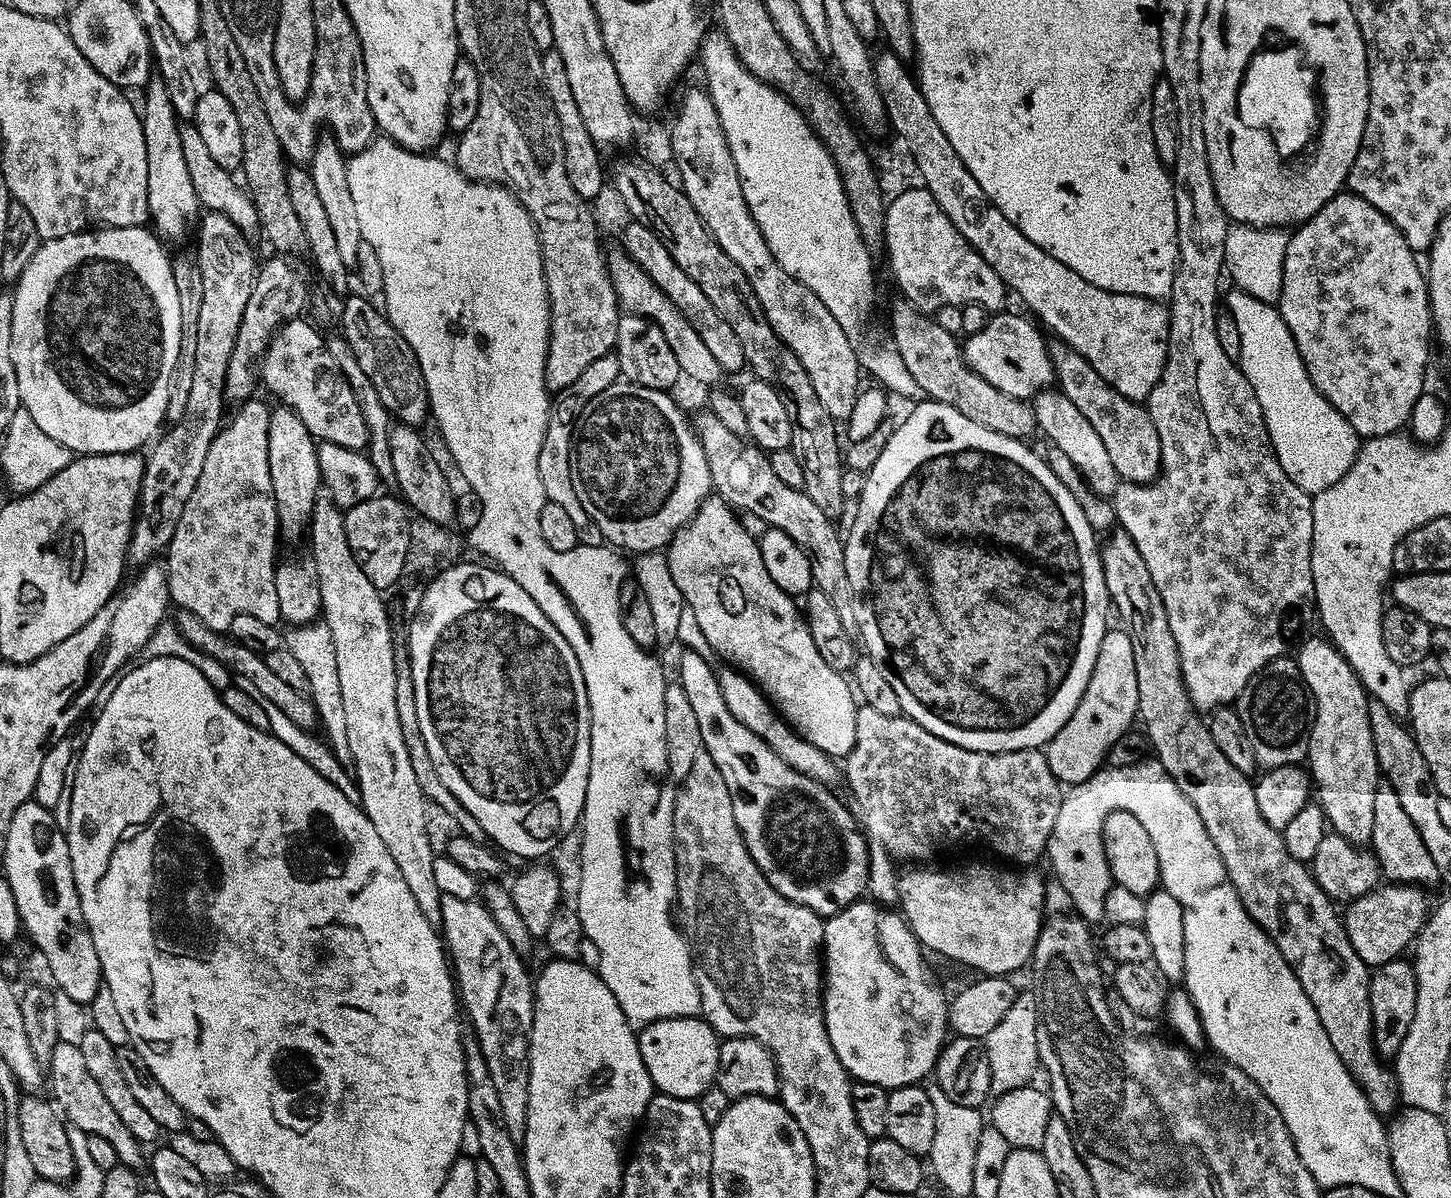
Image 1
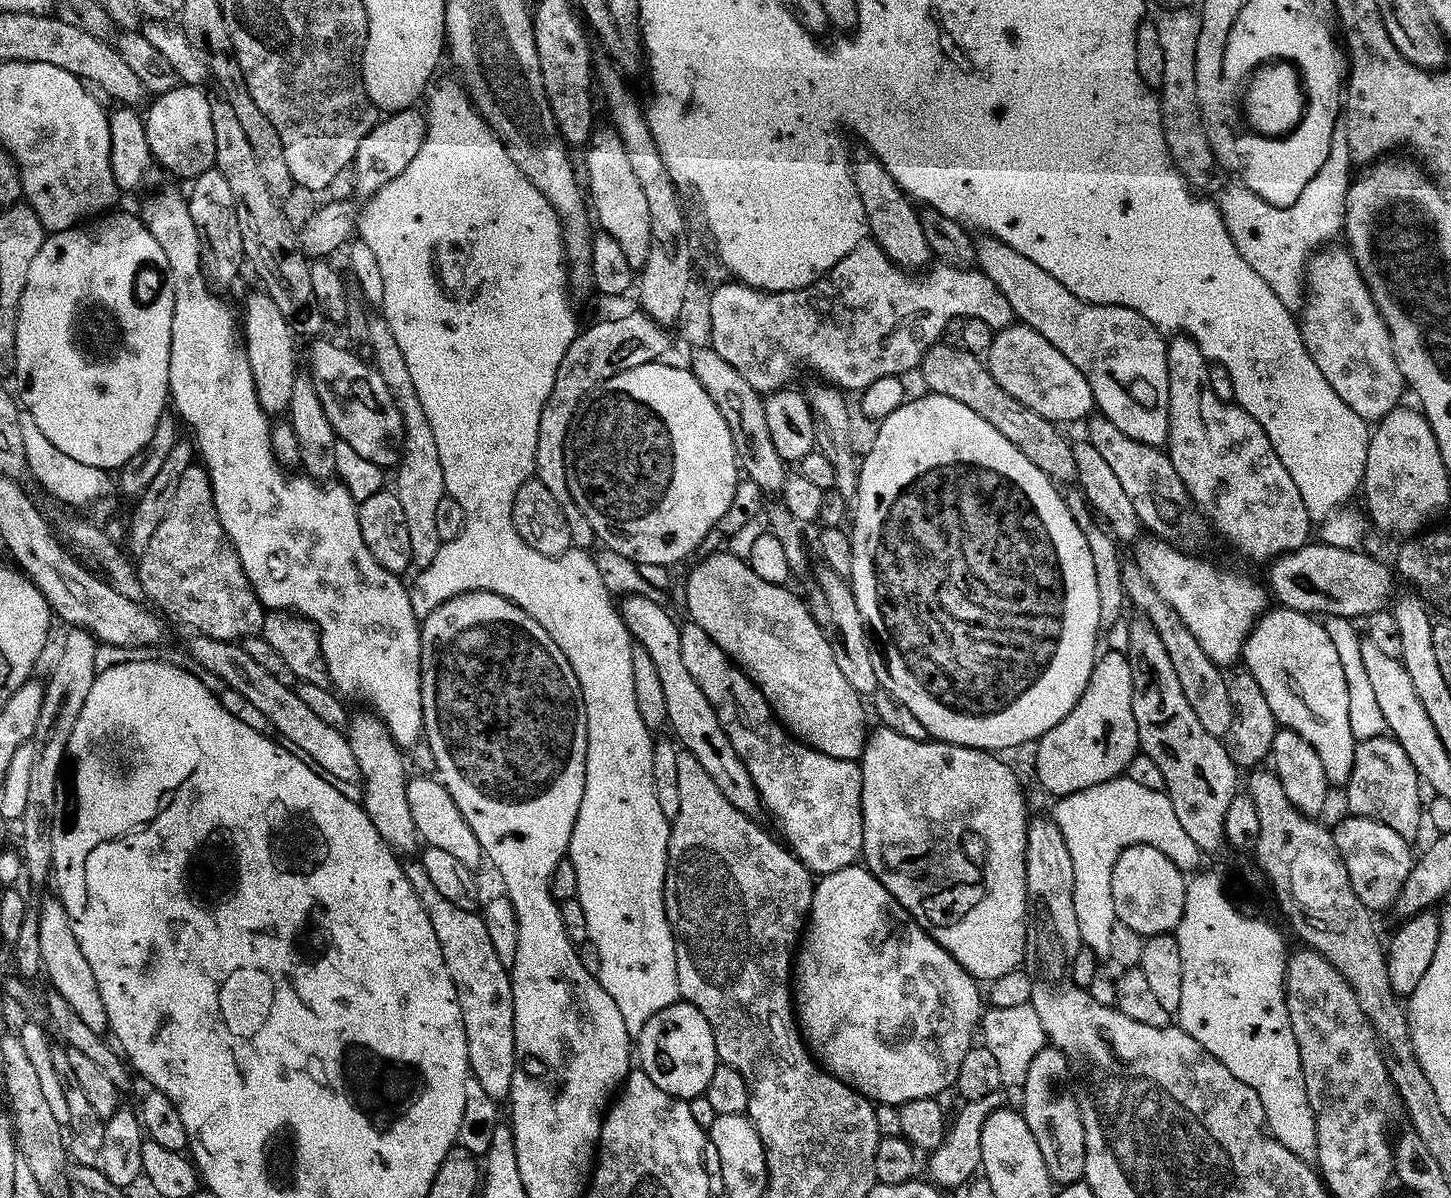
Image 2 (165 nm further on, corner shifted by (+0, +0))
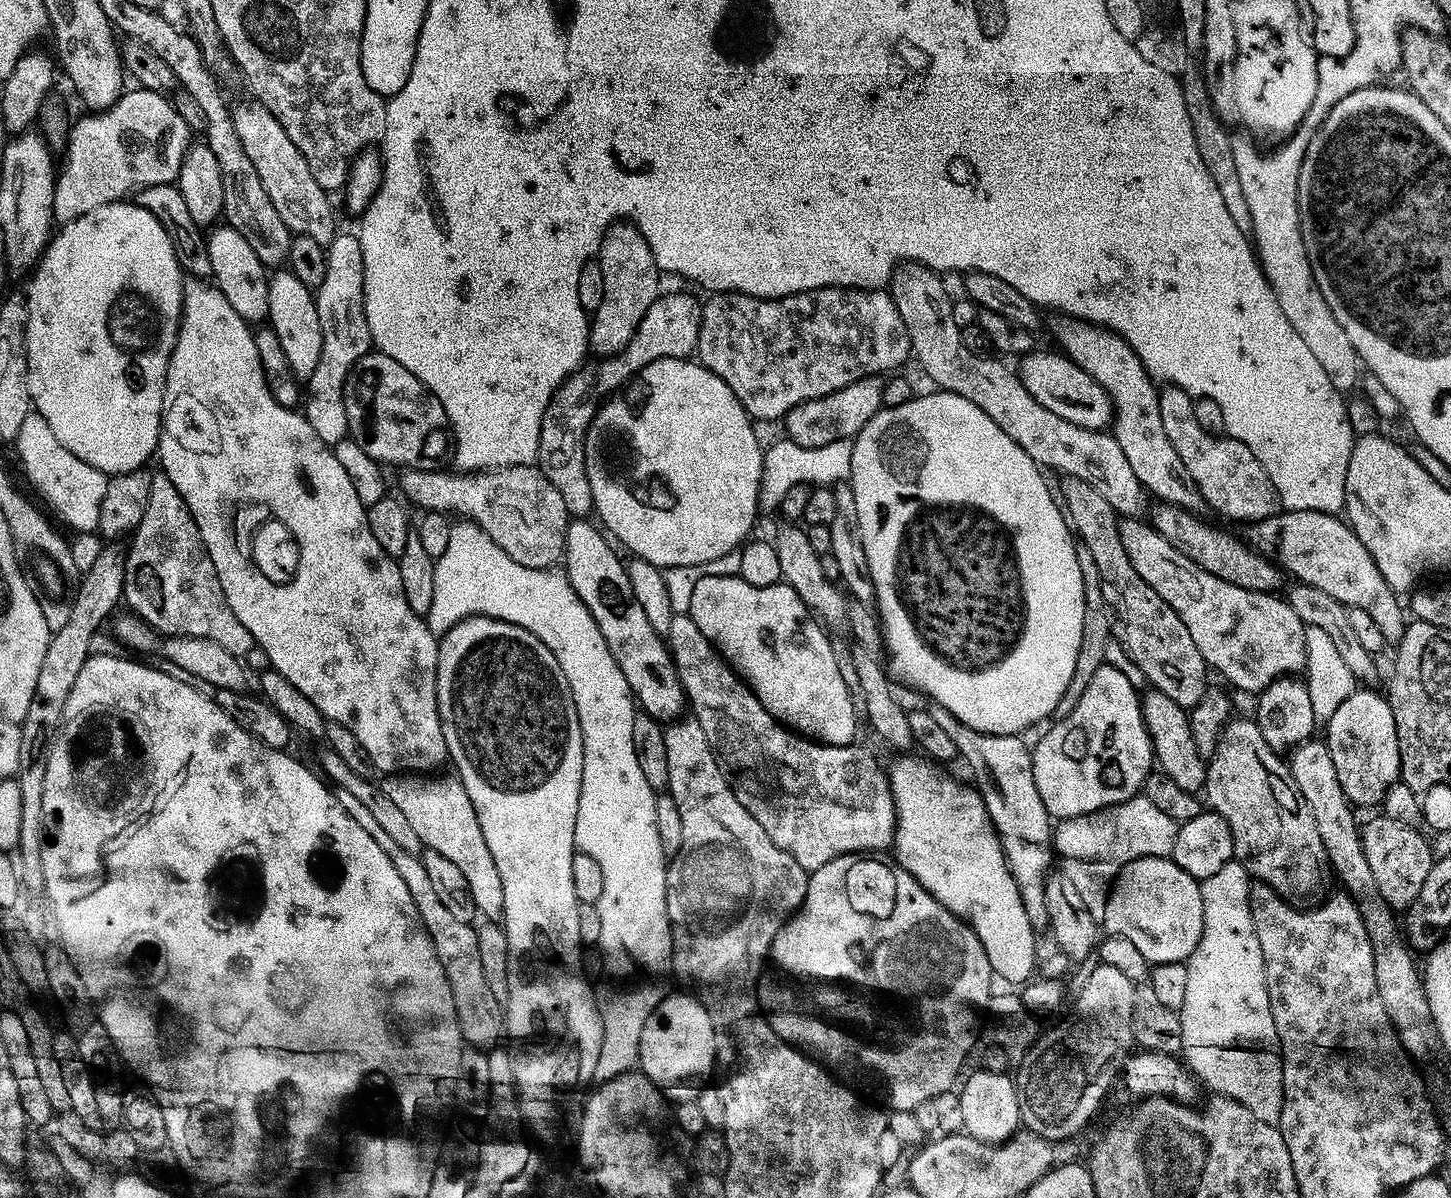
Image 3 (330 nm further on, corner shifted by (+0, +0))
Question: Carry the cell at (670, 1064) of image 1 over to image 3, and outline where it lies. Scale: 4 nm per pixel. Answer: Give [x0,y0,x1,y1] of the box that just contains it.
[639,995,716,1102]

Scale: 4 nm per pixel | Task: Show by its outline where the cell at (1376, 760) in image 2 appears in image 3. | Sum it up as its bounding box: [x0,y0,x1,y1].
[1326,686,1400,808]

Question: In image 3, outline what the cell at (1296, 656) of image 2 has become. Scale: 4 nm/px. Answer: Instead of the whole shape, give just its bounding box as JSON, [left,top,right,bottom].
[1119,518,1306,694]

